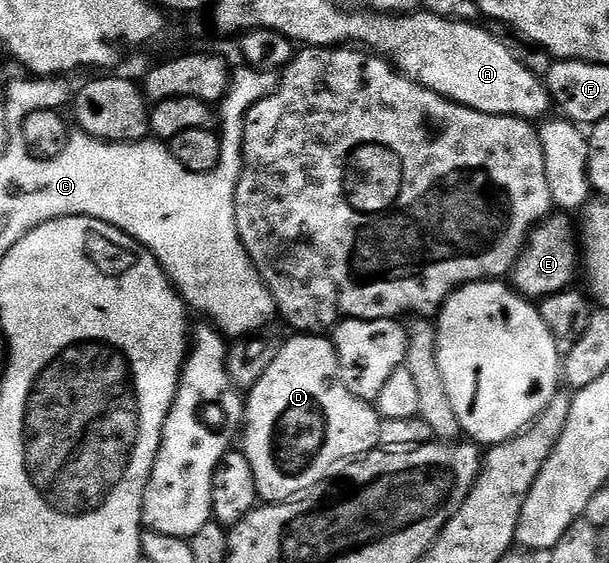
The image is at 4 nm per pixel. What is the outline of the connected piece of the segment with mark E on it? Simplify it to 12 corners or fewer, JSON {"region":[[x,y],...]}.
{"region":[[570,215],[531,229],[513,287],[538,302],[572,287],[581,240]]}

